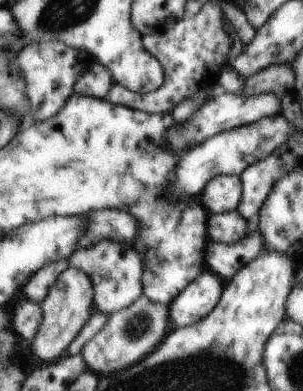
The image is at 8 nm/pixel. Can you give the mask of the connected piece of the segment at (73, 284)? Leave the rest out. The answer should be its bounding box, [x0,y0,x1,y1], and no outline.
[31,267,95,364]

